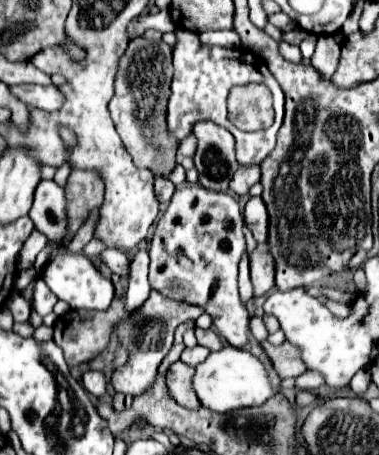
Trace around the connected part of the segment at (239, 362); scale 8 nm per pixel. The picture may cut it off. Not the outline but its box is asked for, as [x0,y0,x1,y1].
[194,347,276,413]

